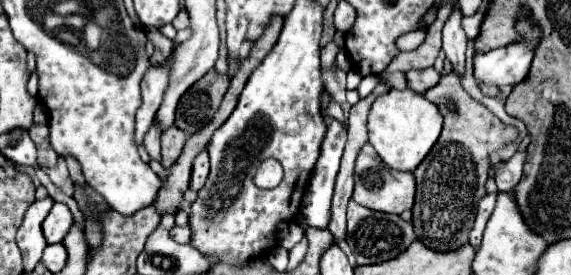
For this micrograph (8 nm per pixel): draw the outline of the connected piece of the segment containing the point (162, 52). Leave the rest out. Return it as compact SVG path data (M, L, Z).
M146 29L146 33L148 33L148 39L150 39L150 41L154 43L154 47L156 47L154 55L150 57L150 65L164 65L164 63L170 59L172 51L174 51L172 41L170 41L168 37L164 37L158 29Z

